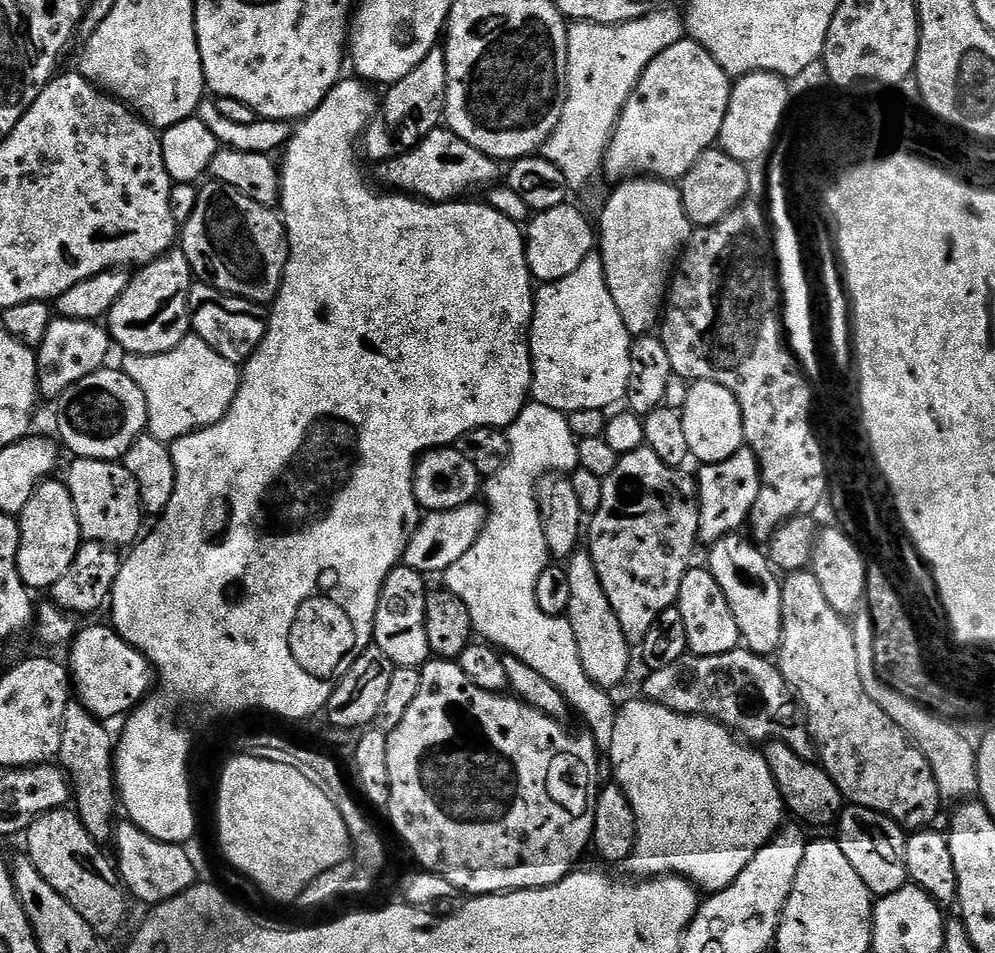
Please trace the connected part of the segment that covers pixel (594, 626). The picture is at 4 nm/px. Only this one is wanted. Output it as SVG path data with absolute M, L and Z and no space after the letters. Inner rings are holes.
M578 550L567 557L566 567L570 574L570 606L566 619L574 630L574 638L578 638L578 658L582 658L586 674L590 674L597 686L615 690L628 676L632 656L634 660L633 649L626 634L622 634L622 626L618 626L618 614L614 614L614 606L610 606L606 590L602 590L602 578L598 578L598 570L594 570L592 555Z

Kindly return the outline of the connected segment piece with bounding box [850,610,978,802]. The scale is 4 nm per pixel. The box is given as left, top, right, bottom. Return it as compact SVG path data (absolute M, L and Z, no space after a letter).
M861 610L851 617L852 637L854 638L854 650L858 657L858 678L862 678L862 686L870 699L878 705L889 716L904 733L908 739L916 745L916 749L930 762L930 770L938 782L938 790L945 801L963 801L965 798L972 798L977 795L978 785L976 783L976 754L977 749L971 744L958 729L953 721L948 718L941 718L937 713L929 712L923 708L917 700L906 698L896 688L891 688L887 680L880 674L876 667L874 658L874 626L870 614Z

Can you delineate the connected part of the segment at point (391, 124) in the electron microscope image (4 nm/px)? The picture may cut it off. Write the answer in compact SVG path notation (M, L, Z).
M437 46L406 74L391 85L379 101L376 115L362 137L362 152L375 162L383 162L418 146L435 128L441 127L446 106L446 58L443 47Z

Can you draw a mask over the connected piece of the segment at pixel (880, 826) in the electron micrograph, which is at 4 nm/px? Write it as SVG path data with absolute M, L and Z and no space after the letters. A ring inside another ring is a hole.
M849 803L840 811L840 818L834 825L834 831L836 831L834 839L842 846L842 854L846 854L850 866L854 866L858 878L866 882L873 897L889 896L902 890L909 883L904 857L906 832L889 816L878 810Z

